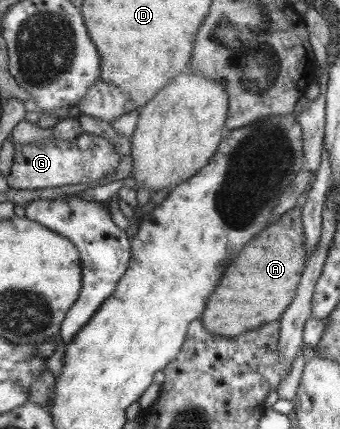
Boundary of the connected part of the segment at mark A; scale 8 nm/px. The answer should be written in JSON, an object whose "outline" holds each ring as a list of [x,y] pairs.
{"outline":[[[299,207],[279,215],[259,231],[259,236],[243,248],[239,258],[229,264],[227,280],[219,284],[219,292],[207,300],[207,312],[201,324],[211,333],[224,337],[239,337],[245,331],[278,321],[294,296],[305,270],[307,252],[304,249],[304,228]]]}

